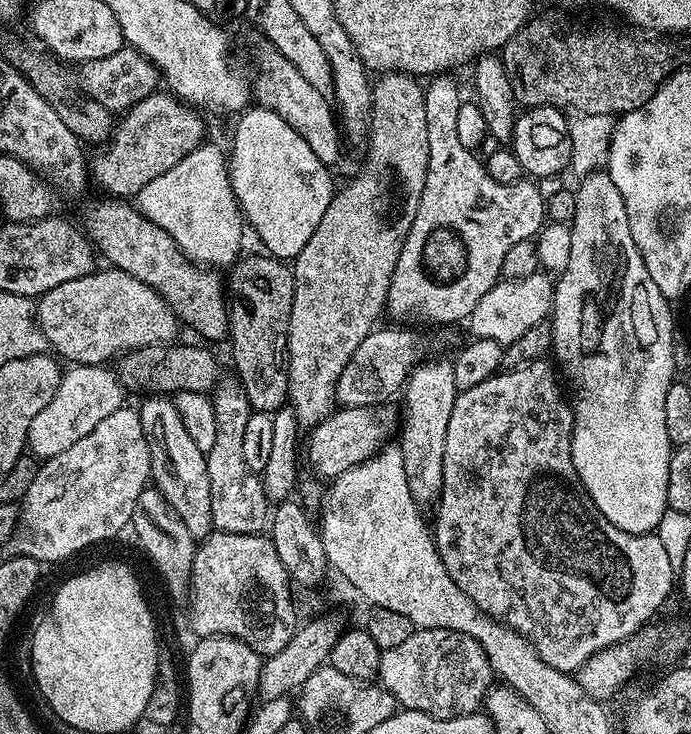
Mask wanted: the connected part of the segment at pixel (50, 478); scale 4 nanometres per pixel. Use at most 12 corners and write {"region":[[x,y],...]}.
{"region":[[139,411],[37,467],[11,551],[68,560],[131,525],[149,487]]}

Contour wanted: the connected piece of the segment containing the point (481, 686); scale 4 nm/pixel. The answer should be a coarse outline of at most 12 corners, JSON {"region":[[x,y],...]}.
{"region":[[416,628],[381,651],[401,709],[477,711],[494,673],[474,638]]}

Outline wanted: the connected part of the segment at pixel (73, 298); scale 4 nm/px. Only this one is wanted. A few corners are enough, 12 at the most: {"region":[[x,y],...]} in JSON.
{"region":[[102,268],[35,301],[48,348],[104,366],[170,344],[180,317]]}

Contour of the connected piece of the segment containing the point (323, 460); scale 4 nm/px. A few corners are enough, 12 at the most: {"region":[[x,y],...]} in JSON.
{"region":[[341,407],[307,433],[308,464],[335,478],[389,443],[392,416]]}

